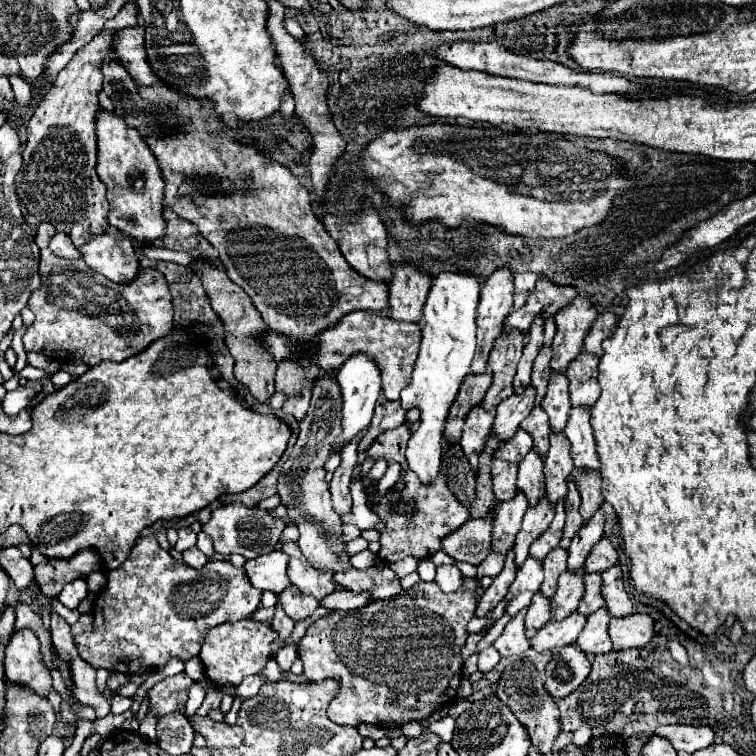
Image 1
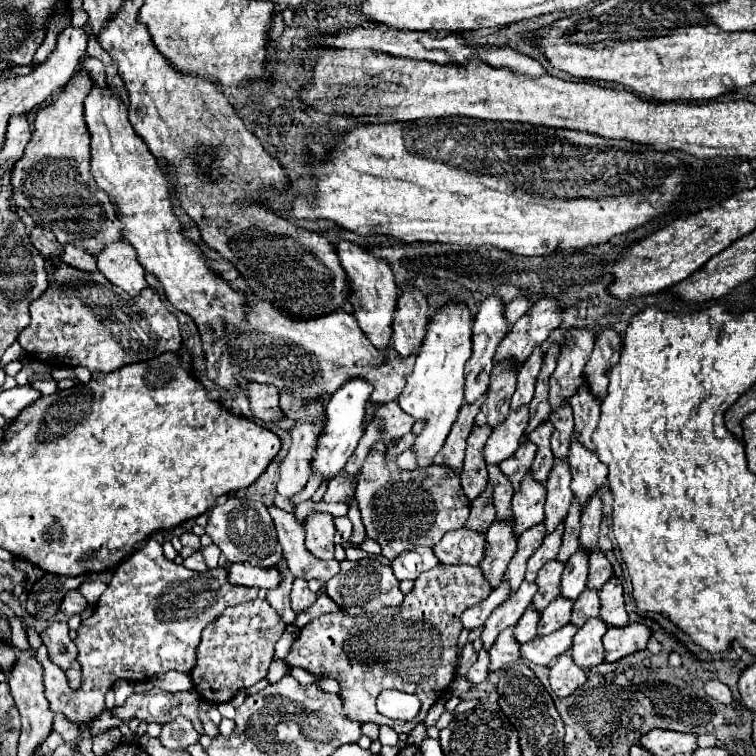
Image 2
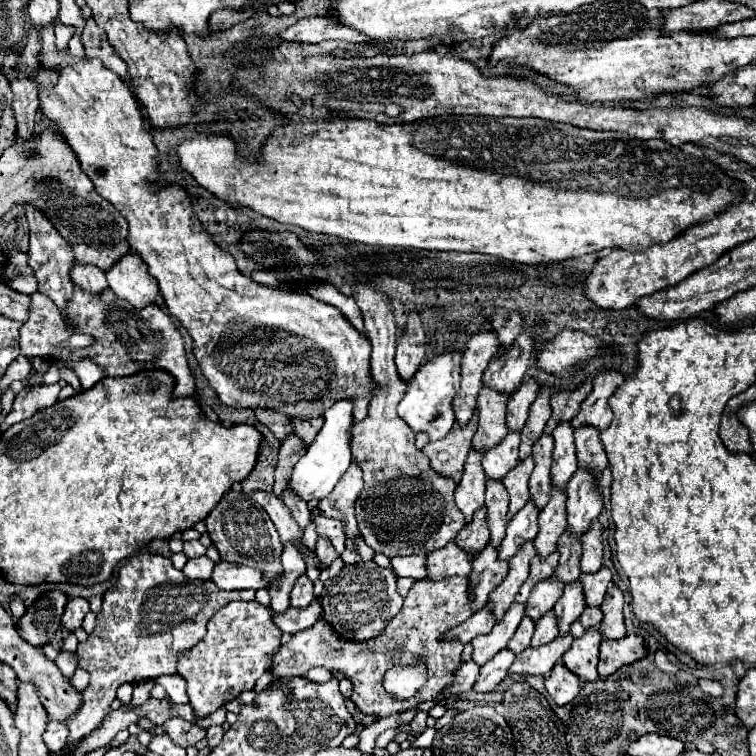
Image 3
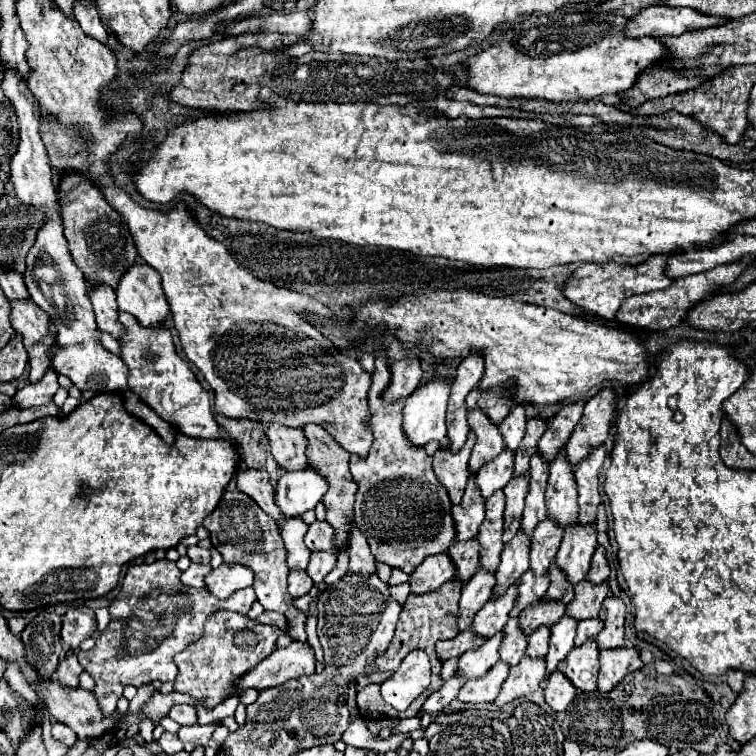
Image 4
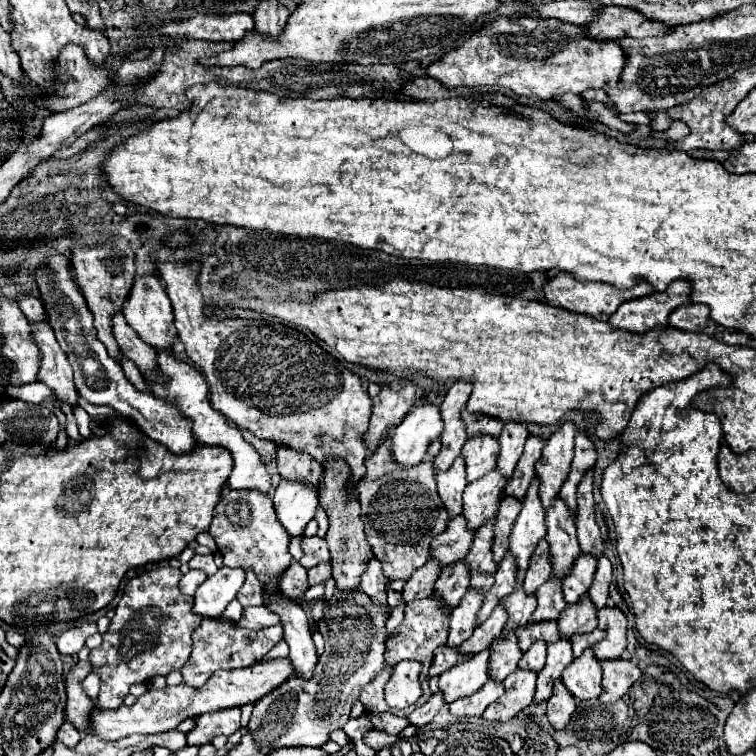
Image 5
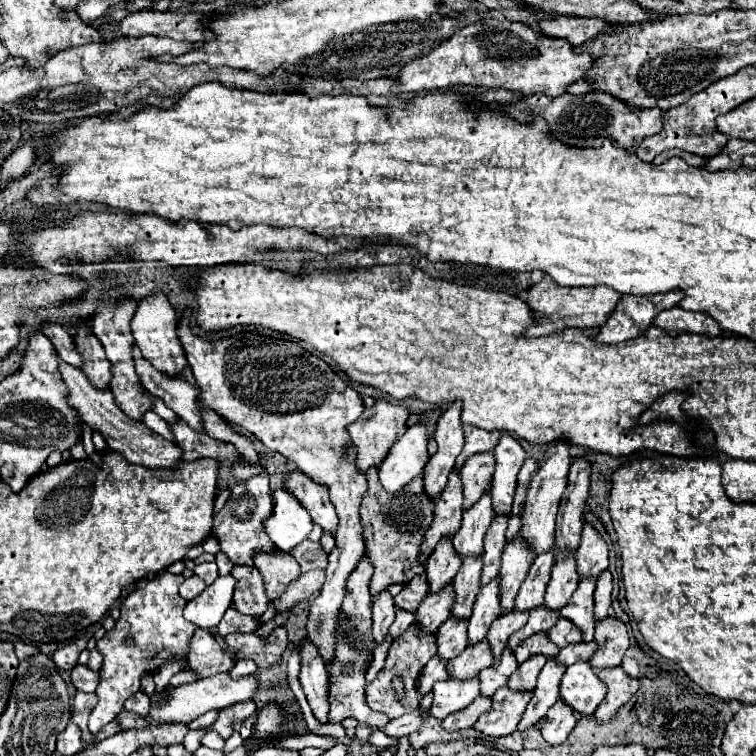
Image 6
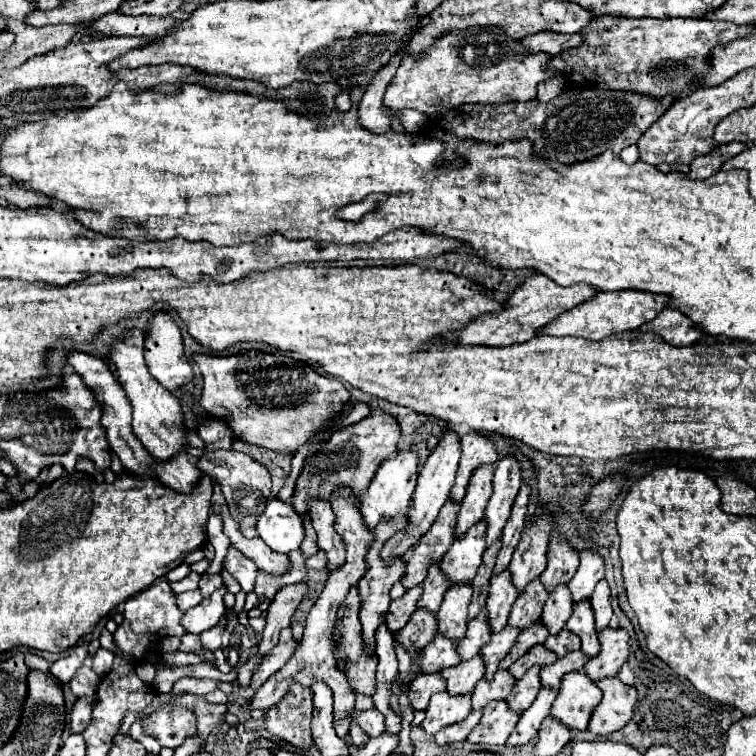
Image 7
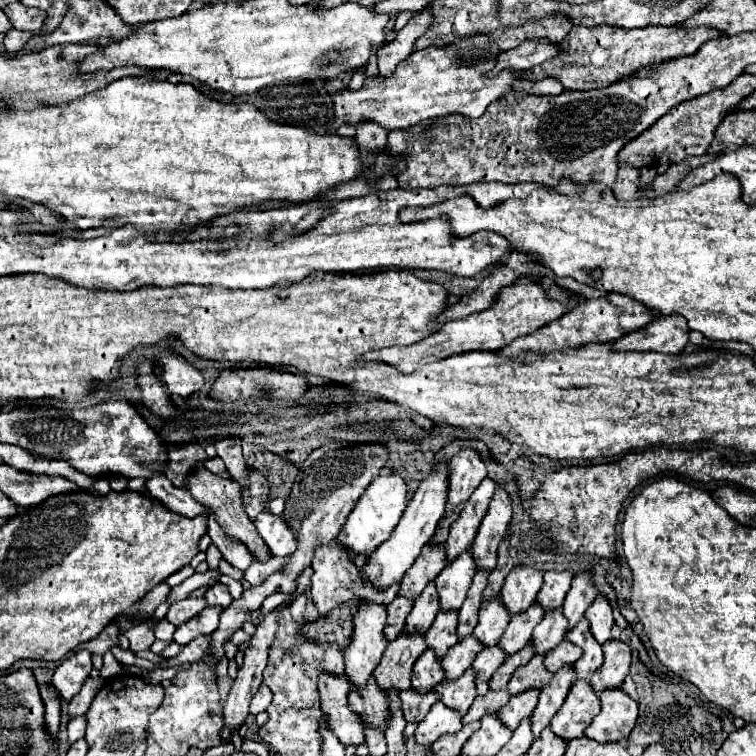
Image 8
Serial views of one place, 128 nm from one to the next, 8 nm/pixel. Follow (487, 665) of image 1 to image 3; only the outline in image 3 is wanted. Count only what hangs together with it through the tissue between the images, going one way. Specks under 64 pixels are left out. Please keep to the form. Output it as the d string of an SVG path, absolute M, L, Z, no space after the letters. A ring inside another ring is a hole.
M466 662L462 664L456 674L454 674L454 680L446 686L446 690L436 698L436 702L444 702L446 698L454 698L454 696L460 696L464 692L468 692L472 688L472 684L476 682L478 678L478 664L472 664L472 662Z

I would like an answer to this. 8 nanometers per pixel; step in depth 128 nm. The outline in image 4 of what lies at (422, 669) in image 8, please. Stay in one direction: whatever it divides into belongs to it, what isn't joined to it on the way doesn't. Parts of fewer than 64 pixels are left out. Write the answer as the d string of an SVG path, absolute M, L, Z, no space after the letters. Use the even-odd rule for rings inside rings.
M478 570L472 576L472 580L468 580L466 586L462 586L462 598L460 598L460 608L458 608L460 632L464 632L466 628L472 626L472 620L478 614L478 608L482 608L482 604L486 604L486 600L490 600L494 584L496 584L496 578L492 572Z

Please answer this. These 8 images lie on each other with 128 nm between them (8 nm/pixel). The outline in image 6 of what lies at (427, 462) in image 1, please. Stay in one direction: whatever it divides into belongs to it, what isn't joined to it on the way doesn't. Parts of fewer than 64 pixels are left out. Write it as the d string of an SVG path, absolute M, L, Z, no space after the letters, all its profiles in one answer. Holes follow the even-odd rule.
M414 424L398 438L394 448L390 448L388 456L378 466L378 476L386 492L396 494L410 484L410 480L422 474L428 462L426 444L426 424Z

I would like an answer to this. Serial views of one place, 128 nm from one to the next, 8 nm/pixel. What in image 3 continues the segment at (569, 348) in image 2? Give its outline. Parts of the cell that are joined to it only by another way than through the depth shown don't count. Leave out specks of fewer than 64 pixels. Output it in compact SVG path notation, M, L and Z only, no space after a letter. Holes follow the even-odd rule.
M586 380L580 388L572 390L572 392L554 392L550 398L550 406L552 406L552 418L550 418L550 426L544 430L544 434L552 434L552 430L560 424L560 422L570 422L576 414L578 408L582 404L582 400L592 392L592 382Z

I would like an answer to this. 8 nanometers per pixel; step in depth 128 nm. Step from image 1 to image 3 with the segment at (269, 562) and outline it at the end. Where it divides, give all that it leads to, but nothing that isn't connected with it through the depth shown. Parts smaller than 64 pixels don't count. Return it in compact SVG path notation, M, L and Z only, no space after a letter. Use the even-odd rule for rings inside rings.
M218 562L214 566L212 582L220 590L258 590L258 588L266 588L266 582L256 568L230 564L230 562Z

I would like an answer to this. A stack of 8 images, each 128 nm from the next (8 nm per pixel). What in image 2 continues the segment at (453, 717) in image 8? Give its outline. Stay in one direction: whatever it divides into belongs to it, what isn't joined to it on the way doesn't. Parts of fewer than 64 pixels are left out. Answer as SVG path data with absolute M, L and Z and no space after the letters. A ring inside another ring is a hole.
M524 582L518 592L514 592L500 608L496 608L490 618L486 620L484 624L484 630L482 630L482 648L484 650L490 650L490 646L494 644L494 640L498 638L498 634L510 626L516 626L516 622L520 620L522 612L530 606L532 602L532 596L536 594L538 586L536 582Z

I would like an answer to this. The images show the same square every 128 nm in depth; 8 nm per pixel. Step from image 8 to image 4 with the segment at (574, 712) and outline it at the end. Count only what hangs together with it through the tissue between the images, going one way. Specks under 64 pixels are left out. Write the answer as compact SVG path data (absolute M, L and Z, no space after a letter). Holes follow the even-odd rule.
M594 640L574 648L570 656L558 664L558 670L576 686L578 692L594 692L598 678L598 644Z

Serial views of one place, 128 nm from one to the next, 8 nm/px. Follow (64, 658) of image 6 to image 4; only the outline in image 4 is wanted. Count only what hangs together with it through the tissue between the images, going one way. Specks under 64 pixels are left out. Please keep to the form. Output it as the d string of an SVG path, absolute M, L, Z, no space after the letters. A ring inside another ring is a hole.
M70 608L62 618L62 640L70 648L78 648L82 640L90 638L96 630L96 616L90 608Z

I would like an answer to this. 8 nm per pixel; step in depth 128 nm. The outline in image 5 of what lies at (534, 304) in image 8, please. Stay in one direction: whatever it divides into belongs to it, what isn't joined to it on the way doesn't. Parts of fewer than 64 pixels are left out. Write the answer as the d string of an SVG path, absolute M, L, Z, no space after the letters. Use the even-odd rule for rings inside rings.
M562 272L562 274L556 274L552 278L546 280L546 284L542 286L542 292L544 292L544 300L548 304L554 304L554 306L560 306L568 312L574 312L574 314L586 314L586 316L592 316L596 320L602 320L602 322L608 322L608 318L616 312L616 308L630 300L630 298L642 298L642 296L648 296L652 292L650 284L646 282L640 282L636 284L632 290L618 290L610 284L602 284L602 282L578 282L574 280L570 274Z

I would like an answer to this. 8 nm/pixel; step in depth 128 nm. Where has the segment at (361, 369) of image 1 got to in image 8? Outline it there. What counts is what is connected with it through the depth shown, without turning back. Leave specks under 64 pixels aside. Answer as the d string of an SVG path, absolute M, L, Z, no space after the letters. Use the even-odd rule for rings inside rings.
M260 512L254 518L254 526L262 536L262 540L266 542L270 556L290 556L296 550L296 538L280 516Z

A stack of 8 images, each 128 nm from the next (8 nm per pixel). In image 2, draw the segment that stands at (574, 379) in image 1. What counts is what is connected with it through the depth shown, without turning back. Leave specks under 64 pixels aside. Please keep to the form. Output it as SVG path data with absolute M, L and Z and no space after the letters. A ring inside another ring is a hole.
M588 384L580 386L578 394L572 396L570 408L574 412L574 422L576 422L576 432L578 432L578 442L584 444L588 450L594 452L592 444L592 432L596 430L598 416L600 416L600 402L594 400L592 392L588 390Z

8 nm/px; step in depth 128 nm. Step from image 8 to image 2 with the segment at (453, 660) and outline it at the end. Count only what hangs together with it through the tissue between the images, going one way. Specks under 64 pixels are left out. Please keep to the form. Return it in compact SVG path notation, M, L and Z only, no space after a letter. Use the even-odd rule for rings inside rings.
M526 474L520 492L514 494L512 498L512 510L514 510L514 532L518 536L526 530L532 528L534 524L540 524L544 520L544 498L546 498L546 488L544 484L536 482L532 474Z

